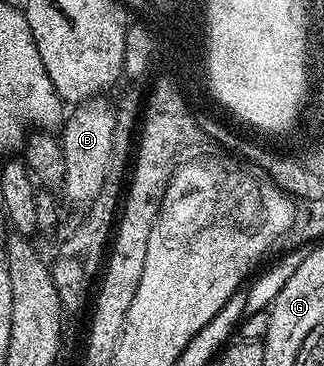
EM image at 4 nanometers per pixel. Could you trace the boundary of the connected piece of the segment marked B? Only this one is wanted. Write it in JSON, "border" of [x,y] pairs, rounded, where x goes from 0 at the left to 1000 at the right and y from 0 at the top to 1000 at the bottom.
{"border":[[[293,265],[238,284],[219,303],[185,366],[191,415],[201,434],[201,484],[194,525],[207,538],[250,560],[272,560],[318,514],[330,481],[333,440],[346,418],[346,363],[355,361],[355,301],[321,276],[324,268]]]}

